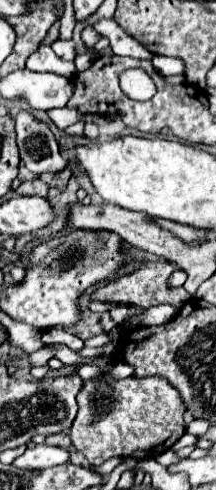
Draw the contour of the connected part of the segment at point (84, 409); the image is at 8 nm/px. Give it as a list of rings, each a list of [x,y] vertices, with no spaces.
[[[56,347],[56,359],[64,365],[82,367],[96,365],[100,367],[100,375],[90,381],[82,381],[82,389],[78,393],[78,415],[72,423],[72,445],[88,459],[90,465],[102,465],[112,457],[134,457],[146,459],[164,453],[184,435],[184,401],[166,379],[162,377],[128,377],[128,379],[110,379],[108,371],[114,365],[112,357],[96,357],[86,359],[80,353],[64,347]]]

